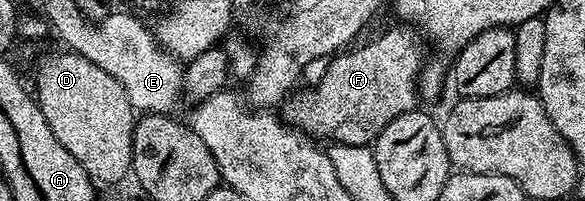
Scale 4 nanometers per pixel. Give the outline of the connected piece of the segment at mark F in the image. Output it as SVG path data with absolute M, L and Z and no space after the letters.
M400 28L404 29L390 29L381 37L374 38L369 45L362 46L361 49L352 47L335 54L323 66L325 67L324 74L313 89L302 90L301 88L283 102L282 109L285 109L285 113L282 113L283 120L292 128L299 129L300 132L313 139L325 137L325 142L337 145L371 146L378 134L391 121L398 119L398 115L413 112L417 108L420 71L426 64L424 49L420 46L422 37L415 28Z

